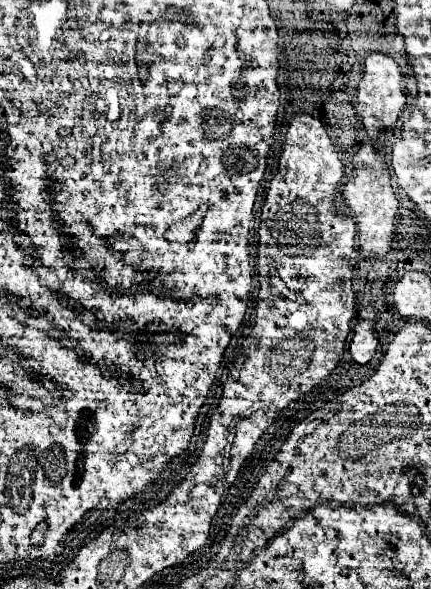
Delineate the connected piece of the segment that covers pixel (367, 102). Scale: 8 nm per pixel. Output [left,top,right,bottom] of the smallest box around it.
[357,52,407,128]

